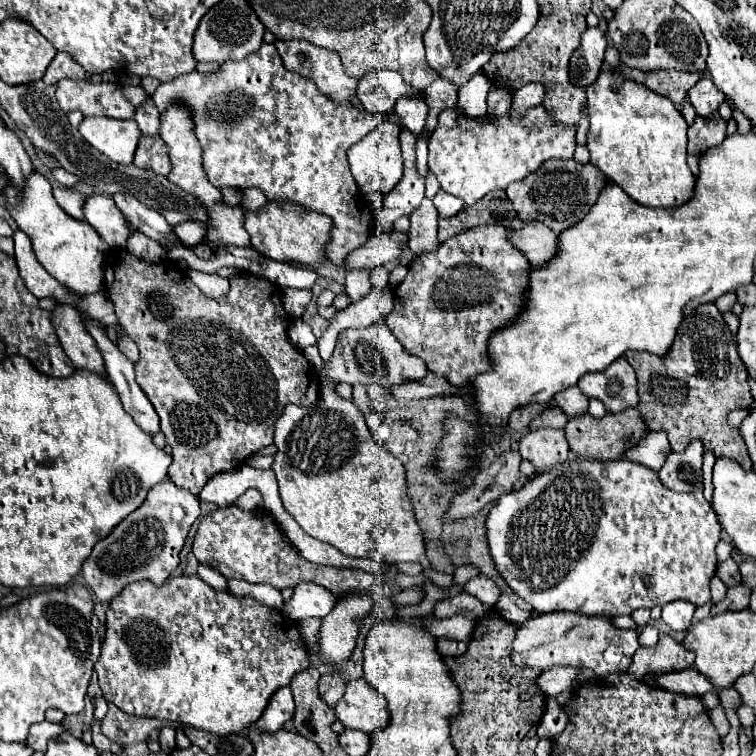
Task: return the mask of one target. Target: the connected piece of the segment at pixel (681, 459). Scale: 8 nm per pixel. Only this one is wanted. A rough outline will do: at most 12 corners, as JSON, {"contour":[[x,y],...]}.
{"contour":[[703,445],[669,453],[659,471],[675,491],[703,489]]}

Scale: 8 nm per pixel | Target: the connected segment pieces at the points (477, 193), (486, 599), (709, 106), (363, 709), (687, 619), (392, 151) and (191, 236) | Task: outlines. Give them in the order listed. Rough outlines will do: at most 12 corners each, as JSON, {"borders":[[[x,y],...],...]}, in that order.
{"borders":[[[541,105],[477,119],[445,109],[427,165],[473,205],[573,158],[575,127]],[[475,575],[463,591],[493,607],[501,587],[487,575]],[[703,77],[689,89],[697,115],[709,117],[725,95]],[[365,679],[347,683],[335,705],[345,729],[383,727],[381,697]],[[687,601],[663,607],[661,619],[673,631],[691,627],[695,607]],[[379,123],[349,147],[361,193],[389,193],[403,177],[399,125]],[[195,221],[177,223],[175,235],[197,245],[205,237],[205,229]]]}

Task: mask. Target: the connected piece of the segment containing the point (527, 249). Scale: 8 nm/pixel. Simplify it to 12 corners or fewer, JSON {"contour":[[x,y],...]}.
{"contour":[[539,221],[509,229],[509,241],[531,265],[545,265],[557,235]]}

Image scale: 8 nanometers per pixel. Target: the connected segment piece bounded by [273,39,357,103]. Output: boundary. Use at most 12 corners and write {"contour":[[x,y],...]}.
{"contour":[[303,39],[273,43],[285,69],[345,103],[357,79],[335,51]]}

